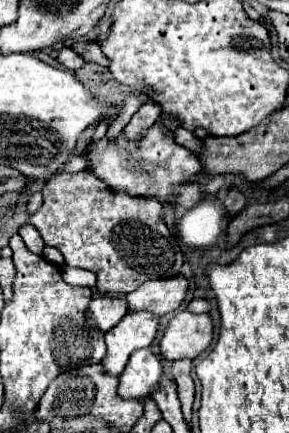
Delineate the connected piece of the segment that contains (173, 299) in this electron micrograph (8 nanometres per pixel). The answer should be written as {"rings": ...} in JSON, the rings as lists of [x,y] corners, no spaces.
{"rings":[[[175,276],[173,280],[153,280],[141,284],[137,290],[125,294],[129,312],[151,312],[153,316],[163,316],[167,312],[173,312],[181,308],[181,302],[185,300],[187,292],[187,280],[181,276]]]}

